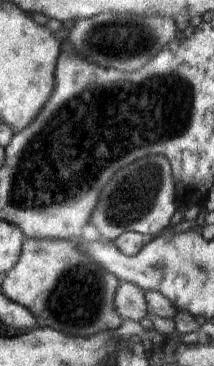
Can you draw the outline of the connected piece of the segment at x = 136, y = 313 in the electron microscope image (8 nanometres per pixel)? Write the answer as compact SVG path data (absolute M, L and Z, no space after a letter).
M119 280L116 294L114 294L116 312L123 320L139 321L148 315L144 291L135 284Z

